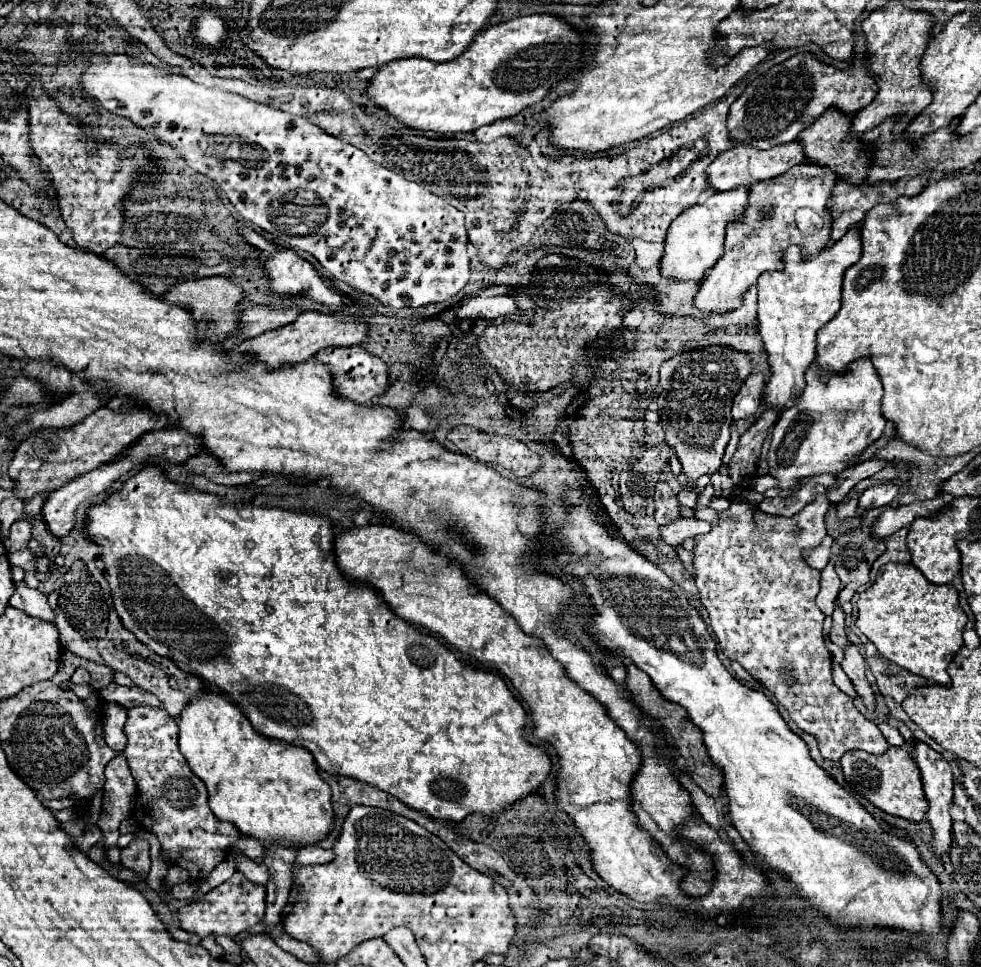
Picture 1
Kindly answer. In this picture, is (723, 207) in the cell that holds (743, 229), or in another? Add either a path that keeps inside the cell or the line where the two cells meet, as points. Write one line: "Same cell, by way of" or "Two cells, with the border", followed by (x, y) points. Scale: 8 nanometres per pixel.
Two cells, with the border (702, 281), (704, 274), (717, 264), (717, 261), (724, 253), (724, 238), (727, 225), (736, 222), (745, 212), (746, 204), (749, 200), (749, 188)

